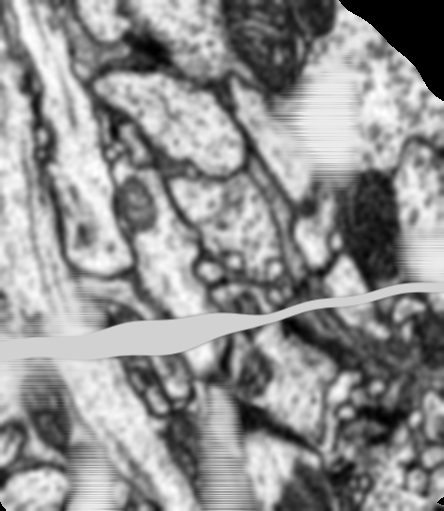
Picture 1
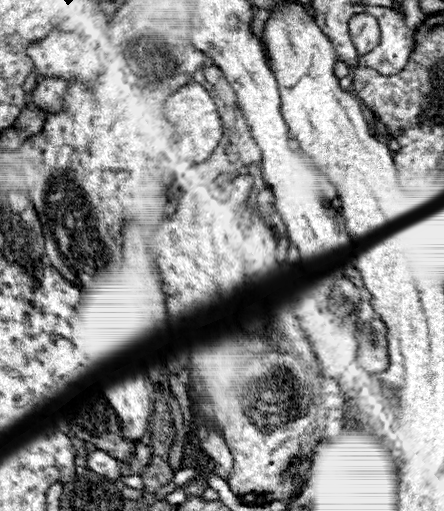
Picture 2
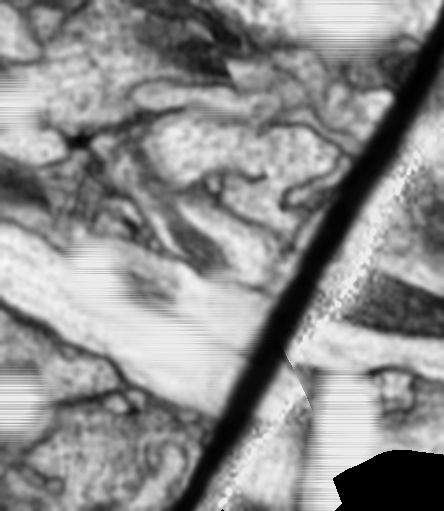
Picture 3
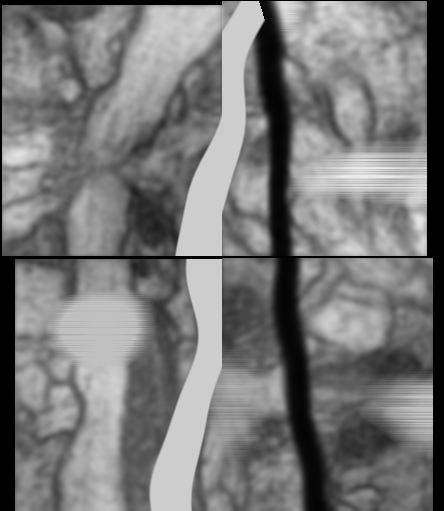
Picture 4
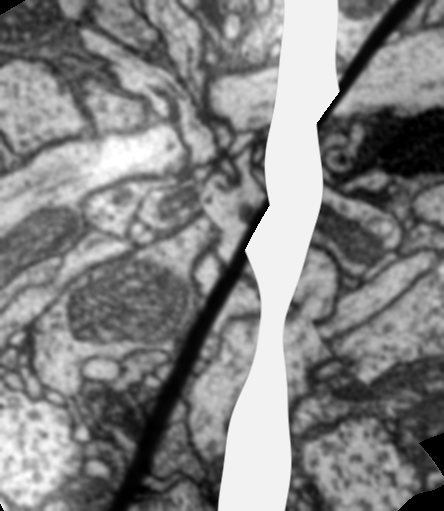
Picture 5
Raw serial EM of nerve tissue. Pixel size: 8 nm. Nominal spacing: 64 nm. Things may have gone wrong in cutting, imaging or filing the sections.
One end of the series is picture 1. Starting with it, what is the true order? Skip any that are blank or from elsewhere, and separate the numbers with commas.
1, 2, 3, 4, 5

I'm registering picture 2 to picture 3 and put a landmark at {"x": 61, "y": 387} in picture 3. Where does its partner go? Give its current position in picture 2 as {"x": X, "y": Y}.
{"x": 432, "y": 147}

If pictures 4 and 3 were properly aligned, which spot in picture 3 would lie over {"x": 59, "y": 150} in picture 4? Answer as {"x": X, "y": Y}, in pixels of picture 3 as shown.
{"x": 176, "y": 424}

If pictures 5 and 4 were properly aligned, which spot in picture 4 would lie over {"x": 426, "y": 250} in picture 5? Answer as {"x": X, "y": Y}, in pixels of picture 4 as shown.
{"x": 323, "y": 43}

